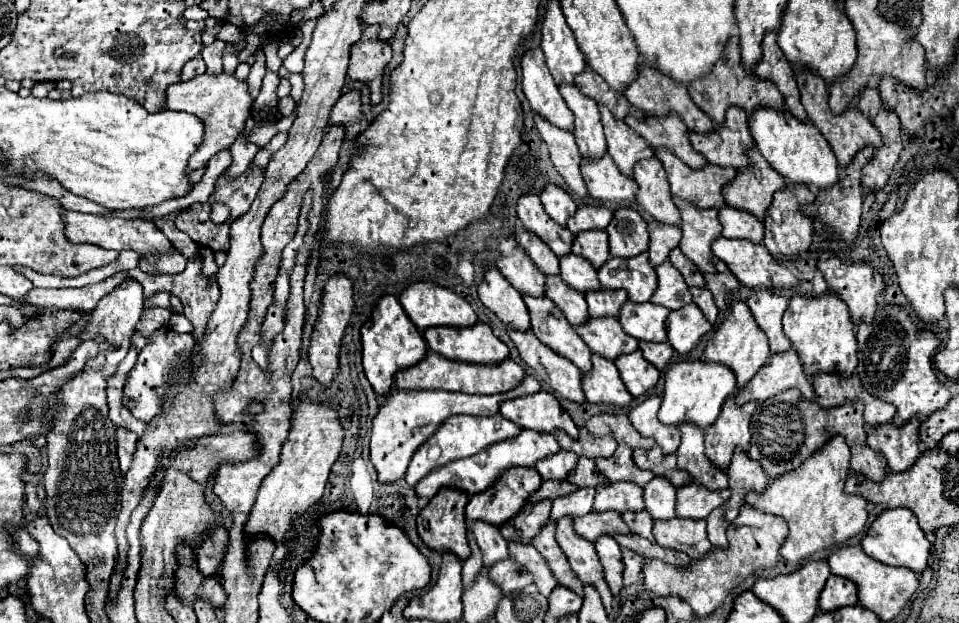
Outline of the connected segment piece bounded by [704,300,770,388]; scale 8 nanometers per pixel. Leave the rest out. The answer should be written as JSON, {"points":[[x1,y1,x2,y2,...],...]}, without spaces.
{"points":[[732,300,730,306,730,314,726,316,726,320,716,328,716,332,712,334,712,338,706,342,706,350,704,350,704,358,708,362,720,362,726,364,734,370,736,380,738,380,738,388,742,388,758,370,760,366,766,362,766,358,770,356,770,348,768,348,768,338,762,332,762,328,756,324,750,308,746,302,742,300]]}

